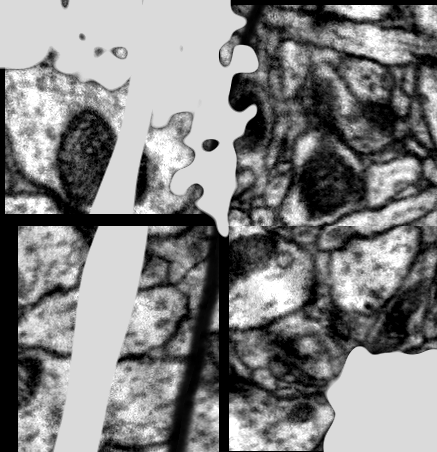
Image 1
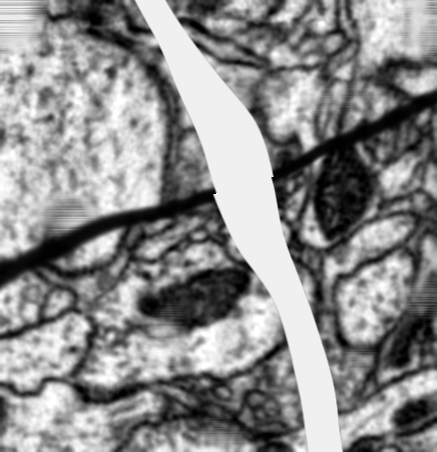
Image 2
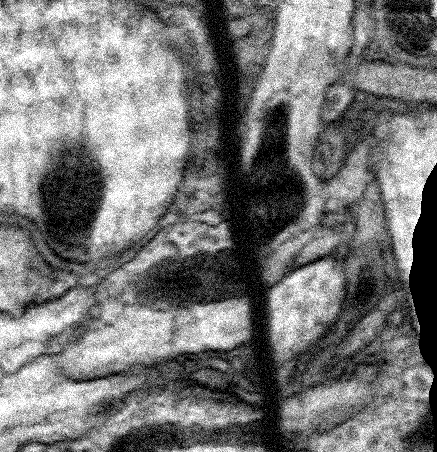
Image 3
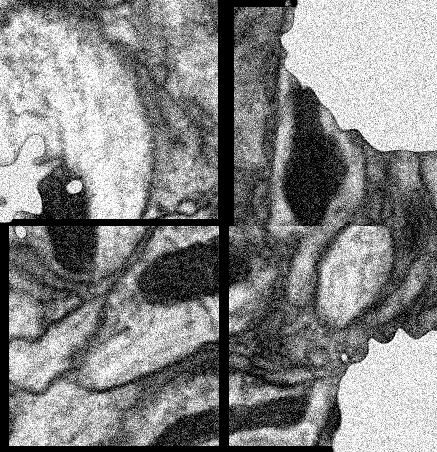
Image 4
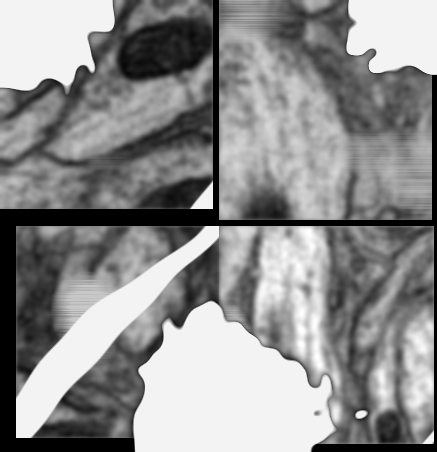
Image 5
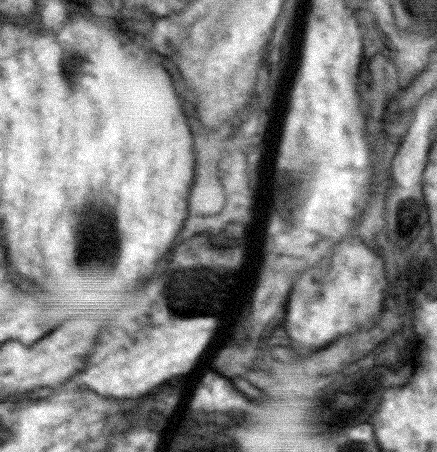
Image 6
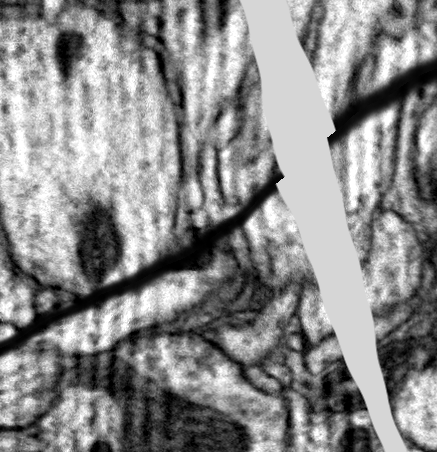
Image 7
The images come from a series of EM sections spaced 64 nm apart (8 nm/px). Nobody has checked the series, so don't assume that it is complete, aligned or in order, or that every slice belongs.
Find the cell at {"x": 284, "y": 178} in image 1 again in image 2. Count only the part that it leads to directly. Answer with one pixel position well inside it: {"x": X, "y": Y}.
{"x": 294, "y": 204}

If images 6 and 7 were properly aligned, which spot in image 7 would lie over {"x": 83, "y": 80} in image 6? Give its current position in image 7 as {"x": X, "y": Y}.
{"x": 77, "y": 63}

